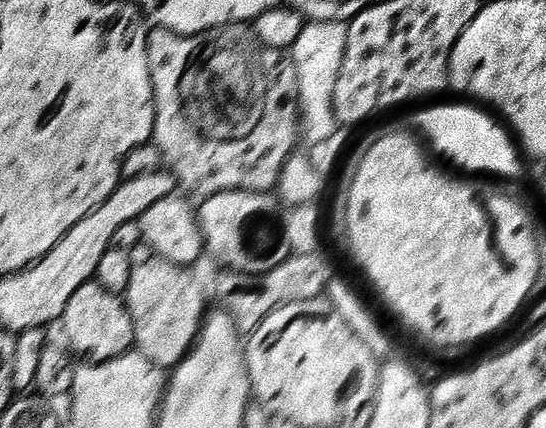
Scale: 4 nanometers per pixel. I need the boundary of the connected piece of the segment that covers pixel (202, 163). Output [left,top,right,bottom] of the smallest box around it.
[146,25,300,199]

